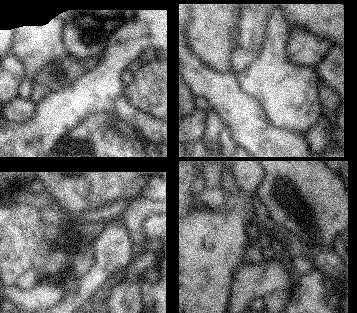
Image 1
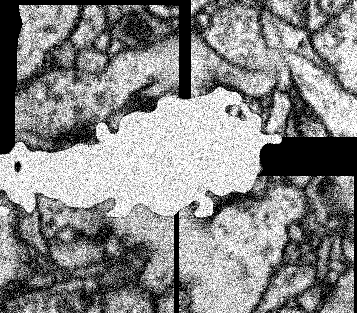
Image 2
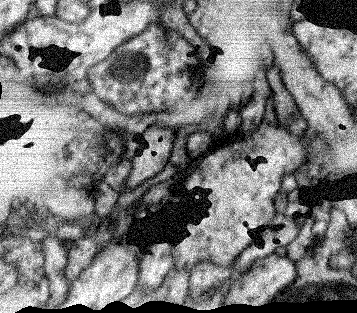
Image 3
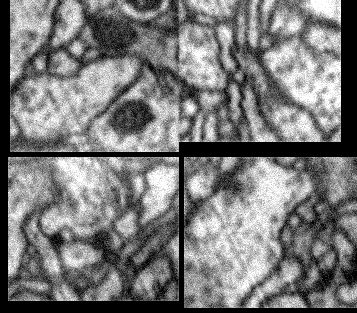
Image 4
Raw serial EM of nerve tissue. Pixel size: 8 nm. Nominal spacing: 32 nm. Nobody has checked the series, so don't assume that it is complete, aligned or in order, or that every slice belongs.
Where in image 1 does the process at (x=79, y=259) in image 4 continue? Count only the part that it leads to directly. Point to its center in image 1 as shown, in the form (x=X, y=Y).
(x=48, y=293)

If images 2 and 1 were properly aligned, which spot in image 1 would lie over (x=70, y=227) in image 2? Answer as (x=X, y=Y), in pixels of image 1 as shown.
(x=30, y=274)

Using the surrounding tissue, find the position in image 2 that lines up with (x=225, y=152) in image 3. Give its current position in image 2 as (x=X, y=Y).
(x=233, y=207)

